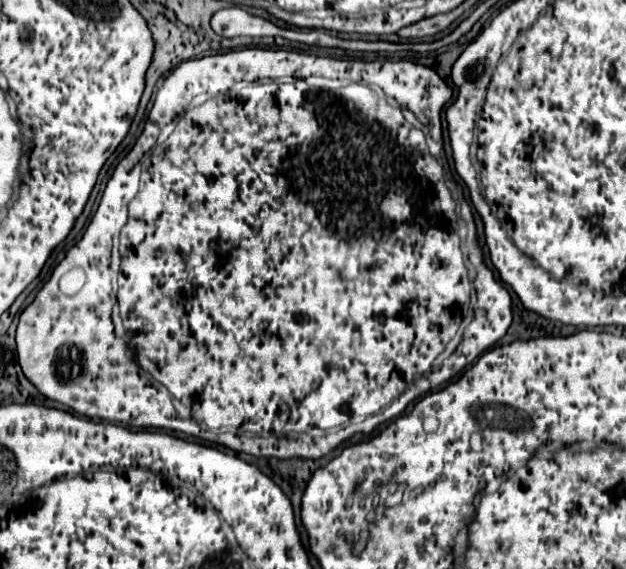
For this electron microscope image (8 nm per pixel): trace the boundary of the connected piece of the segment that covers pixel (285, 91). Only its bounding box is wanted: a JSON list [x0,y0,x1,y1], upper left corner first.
[16,48,512,460]

